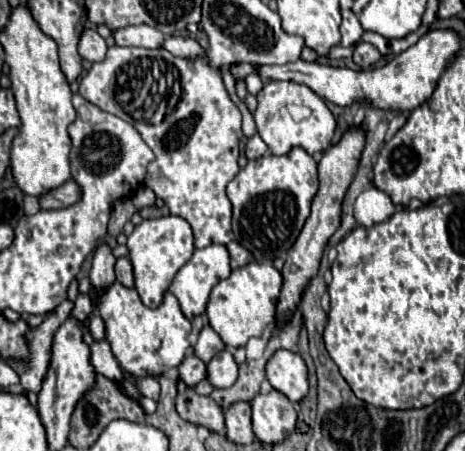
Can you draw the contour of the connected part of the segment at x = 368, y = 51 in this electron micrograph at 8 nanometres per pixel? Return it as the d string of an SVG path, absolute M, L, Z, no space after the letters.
M359 42L353 50L353 60L357 66L361 68L369 68L371 64L379 62L381 60L381 52L373 46L373 44L367 44L367 42Z

